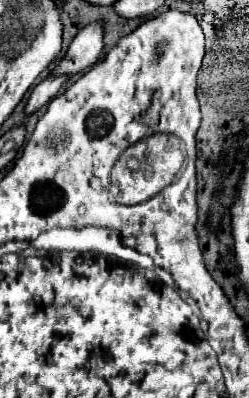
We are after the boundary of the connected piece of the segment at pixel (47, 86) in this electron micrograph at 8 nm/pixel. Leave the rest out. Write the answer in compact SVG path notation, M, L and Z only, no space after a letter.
M48 76L44 78L30 94L30 100L26 104L26 114L36 112L38 108L42 108L44 104L48 104L66 84L70 82L70 76Z

